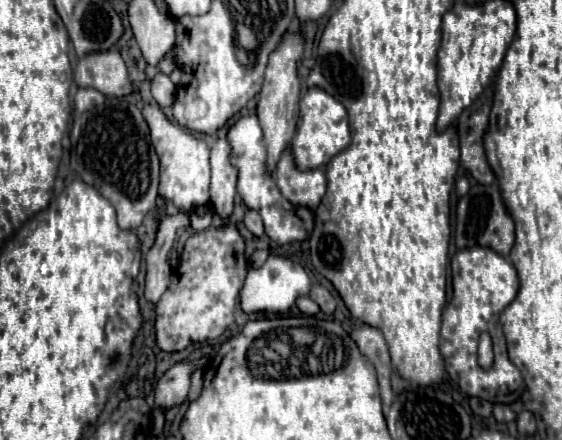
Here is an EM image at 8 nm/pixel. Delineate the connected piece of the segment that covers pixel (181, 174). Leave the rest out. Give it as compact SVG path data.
M146 104L142 114L150 126L150 138L160 158L160 196L170 200L180 210L194 210L210 202L210 164L208 164L208 146L190 130L172 124L158 106Z

